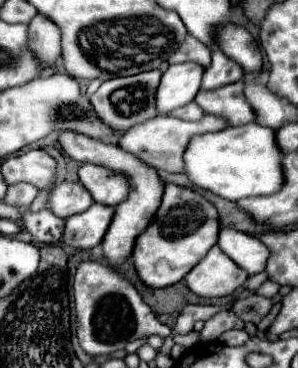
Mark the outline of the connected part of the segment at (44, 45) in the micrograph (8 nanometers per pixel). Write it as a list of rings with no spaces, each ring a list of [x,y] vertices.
[[[34,16],[28,26],[28,46],[40,60],[44,74],[50,70],[54,60],[60,56],[60,30],[44,16]]]

